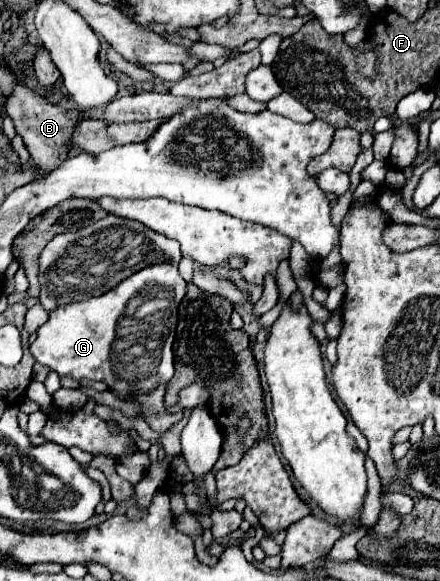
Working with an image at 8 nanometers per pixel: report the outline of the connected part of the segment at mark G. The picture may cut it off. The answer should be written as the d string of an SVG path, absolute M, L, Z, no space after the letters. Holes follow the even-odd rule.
M160 262L156 266L138 270L132 278L126 278L124 282L120 282L120 286L108 290L108 294L52 310L48 322L38 328L36 340L30 344L30 352L36 362L52 368L58 376L70 376L78 382L82 378L102 380L118 398L128 398L132 394L148 394L156 386L170 382L170 378L174 376L172 344L176 336L176 314L186 294L186 288L188 284L180 278L174 264ZM130 298L132 312L124 312Z

